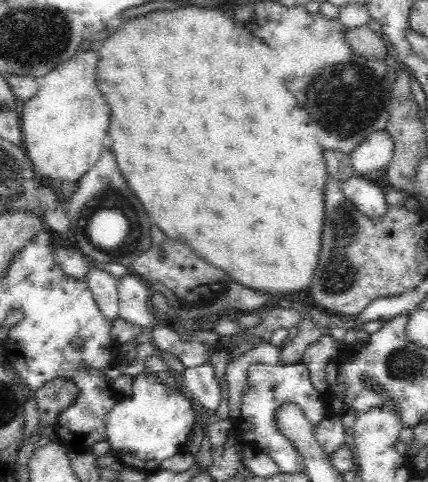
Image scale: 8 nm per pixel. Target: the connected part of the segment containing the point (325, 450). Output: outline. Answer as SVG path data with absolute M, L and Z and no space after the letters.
M332 414L330 418L324 418L316 428L314 428L314 438L322 448L322 454L326 460L330 460L346 442L350 440L350 432L344 430L340 418Z

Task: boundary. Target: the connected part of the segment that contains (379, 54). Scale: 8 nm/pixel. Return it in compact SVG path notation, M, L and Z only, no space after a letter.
M368 26L354 28L354 30L346 30L346 42L350 44L350 48L352 48L358 56L364 56L364 58L368 58L368 60L384 62L386 56L392 54L388 42L386 42L378 32L374 32L374 30L368 28Z

